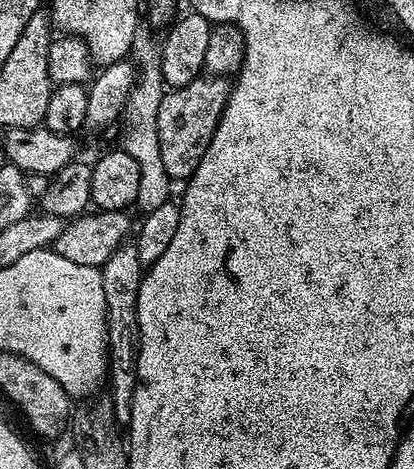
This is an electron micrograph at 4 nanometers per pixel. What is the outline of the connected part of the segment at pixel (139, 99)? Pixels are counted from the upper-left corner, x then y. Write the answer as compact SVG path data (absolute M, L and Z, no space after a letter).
M138 50L132 55L136 67L134 87L127 96L122 109L120 125L122 124L121 149L134 156L136 164L140 164L140 192L136 203L139 211L145 212L152 208L160 208L160 204L171 201L170 186L172 179L164 172L164 159L160 157L160 136L158 135L158 113L164 93L162 81L162 51Z

